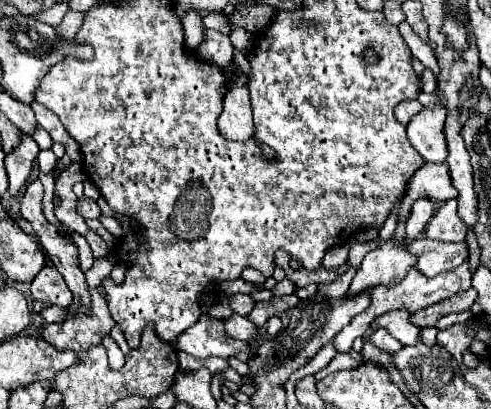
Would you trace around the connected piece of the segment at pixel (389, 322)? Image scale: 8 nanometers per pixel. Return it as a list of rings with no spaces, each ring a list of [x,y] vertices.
[[[391,311],[379,319],[375,319],[375,323],[371,325],[371,329],[363,335],[363,339],[369,339],[369,335],[377,329],[377,327],[383,327],[387,329],[395,339],[399,339],[403,345],[413,345],[417,343],[417,335],[419,335],[419,329],[415,329],[415,325],[409,321],[409,313],[407,311]]]

